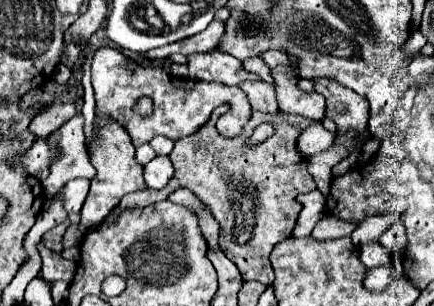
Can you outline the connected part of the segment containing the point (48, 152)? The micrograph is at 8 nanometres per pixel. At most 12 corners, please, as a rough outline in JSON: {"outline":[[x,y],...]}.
{"outline":[[39,139],[19,161],[43,181],[61,151]]}

